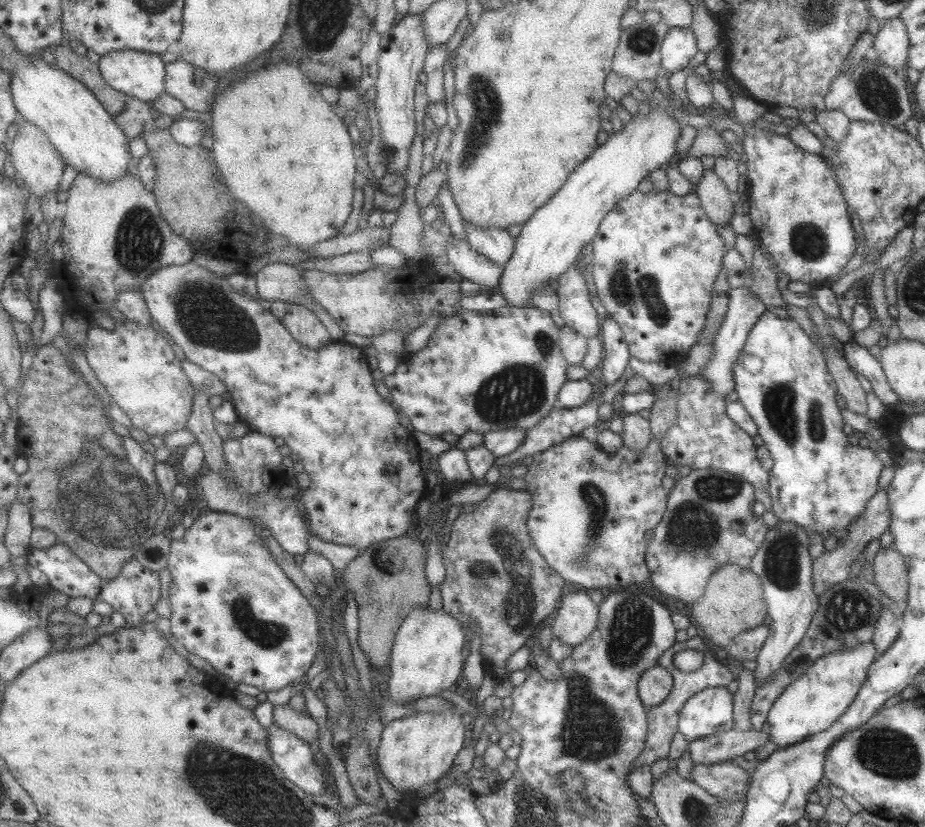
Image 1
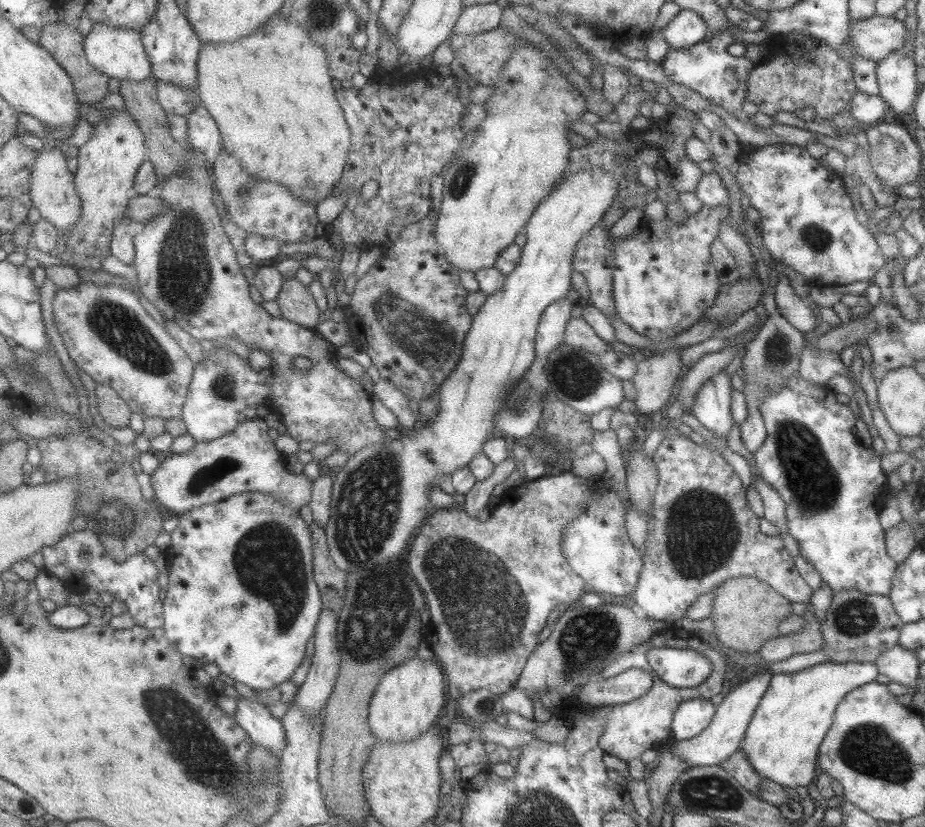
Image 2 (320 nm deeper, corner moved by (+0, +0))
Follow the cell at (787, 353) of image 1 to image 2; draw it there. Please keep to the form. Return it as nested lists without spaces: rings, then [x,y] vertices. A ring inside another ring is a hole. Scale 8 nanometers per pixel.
[[[795,371],[781,389],[765,393],[759,401],[759,414],[766,438],[751,460],[763,482],[784,501],[788,534],[796,540],[798,554],[812,564],[832,595],[851,589],[888,596],[898,564],[887,554],[885,531],[878,521],[887,495],[886,473],[880,467],[880,454],[871,453],[851,434],[856,420],[851,408],[839,404],[826,386],[807,383]]]

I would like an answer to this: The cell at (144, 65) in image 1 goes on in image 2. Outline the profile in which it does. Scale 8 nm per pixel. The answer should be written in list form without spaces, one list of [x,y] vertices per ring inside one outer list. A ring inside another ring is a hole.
[[[93,24],[86,36],[86,55],[95,68],[110,77],[124,80],[142,81],[154,74],[152,62],[142,39],[142,31],[112,27],[107,24]]]

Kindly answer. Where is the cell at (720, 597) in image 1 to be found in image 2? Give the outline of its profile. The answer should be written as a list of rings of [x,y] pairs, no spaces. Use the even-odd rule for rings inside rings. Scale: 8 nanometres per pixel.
[[[738,576],[724,580],[714,590],[714,599],[709,618],[713,622],[712,634],[721,645],[737,652],[755,652],[767,640],[777,635],[779,623],[791,613],[790,602],[775,592],[766,582],[752,576]]]

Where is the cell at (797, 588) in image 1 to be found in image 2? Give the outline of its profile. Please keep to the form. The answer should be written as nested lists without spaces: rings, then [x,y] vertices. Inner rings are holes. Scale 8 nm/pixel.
[[[767,668],[765,673],[753,675],[751,678],[740,682],[732,690],[724,691],[724,697],[715,707],[710,723],[694,737],[676,741],[672,747],[668,748],[671,754],[677,754],[678,758],[691,767],[720,765],[721,762],[727,760],[728,756],[739,749],[739,743],[743,740],[751,715],[761,695],[766,691],[771,675],[772,673]]]

